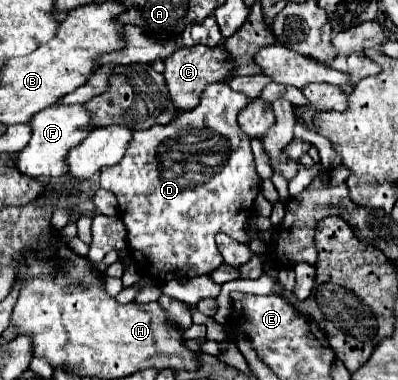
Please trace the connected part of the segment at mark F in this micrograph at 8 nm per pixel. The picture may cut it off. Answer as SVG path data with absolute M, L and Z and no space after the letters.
M52 105L40 113L36 113L30 121L32 125L32 139L26 149L18 153L18 169L34 179L48 179L48 177L62 177L68 173L66 169L66 153L80 145L94 125L90 125L90 111L84 105Z

